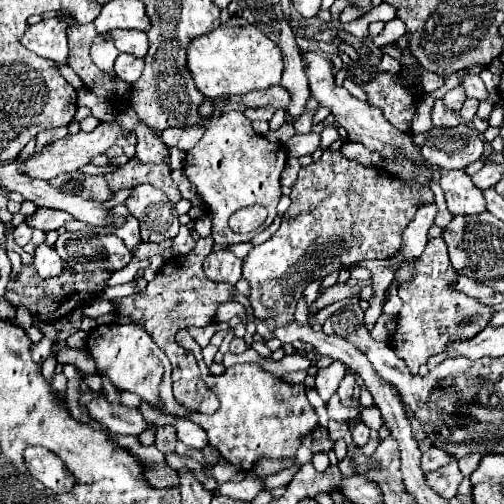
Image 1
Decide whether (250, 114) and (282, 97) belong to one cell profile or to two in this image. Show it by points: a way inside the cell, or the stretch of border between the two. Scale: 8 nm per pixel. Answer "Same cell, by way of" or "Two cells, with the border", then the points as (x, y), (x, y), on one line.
Two cells, with the border (241, 108), (264, 108), (275, 109), (276, 111)

